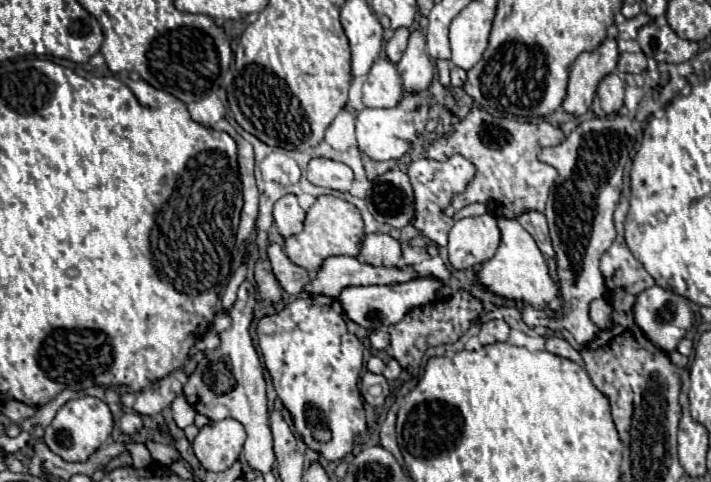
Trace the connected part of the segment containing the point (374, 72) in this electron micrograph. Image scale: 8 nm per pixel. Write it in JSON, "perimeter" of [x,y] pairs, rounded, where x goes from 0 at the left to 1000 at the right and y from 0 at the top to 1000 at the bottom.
{"perimeter":[[[532,118],[518,151],[509,180],[509,210],[515,222],[554,222],[565,205],[565,176],[557,139],[543,122]]]}

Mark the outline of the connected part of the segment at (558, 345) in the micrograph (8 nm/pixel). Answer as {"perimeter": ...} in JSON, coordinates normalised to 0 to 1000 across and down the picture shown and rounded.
{"perimeter":[[[774,699],[771,712],[768,712],[768,724],[785,741],[793,741],[793,745],[802,745],[813,757],[821,757],[819,753],[819,737],[796,707],[796,703],[788,703],[788,699]]]}

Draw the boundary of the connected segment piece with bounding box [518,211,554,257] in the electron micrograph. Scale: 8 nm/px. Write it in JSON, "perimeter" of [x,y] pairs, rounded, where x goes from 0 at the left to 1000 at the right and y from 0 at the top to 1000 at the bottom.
{"perimeter":[[[743,438],[743,442],[734,442],[729,450],[729,463],[748,488],[748,496],[754,500],[757,517],[771,529],[771,533],[779,533],[779,512],[774,504],[774,483],[771,483],[771,467],[768,467],[768,450],[762,442],[754,442],[754,438]]]}

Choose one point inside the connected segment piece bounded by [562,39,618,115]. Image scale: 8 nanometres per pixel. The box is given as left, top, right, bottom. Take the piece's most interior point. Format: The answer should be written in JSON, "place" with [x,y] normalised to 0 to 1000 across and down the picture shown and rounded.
{"place":[830,139]}

